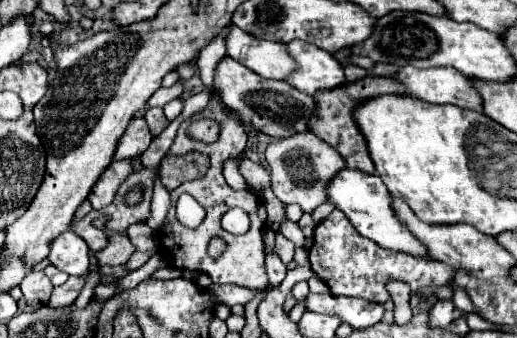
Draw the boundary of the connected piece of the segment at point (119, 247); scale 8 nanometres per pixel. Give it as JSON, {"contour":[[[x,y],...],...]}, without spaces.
{"contour":[[[108,230],[108,244],[104,250],[94,252],[98,264],[110,264],[110,266],[120,266],[126,264],[128,258],[134,254],[136,246],[130,242],[128,232],[110,232]]]}

